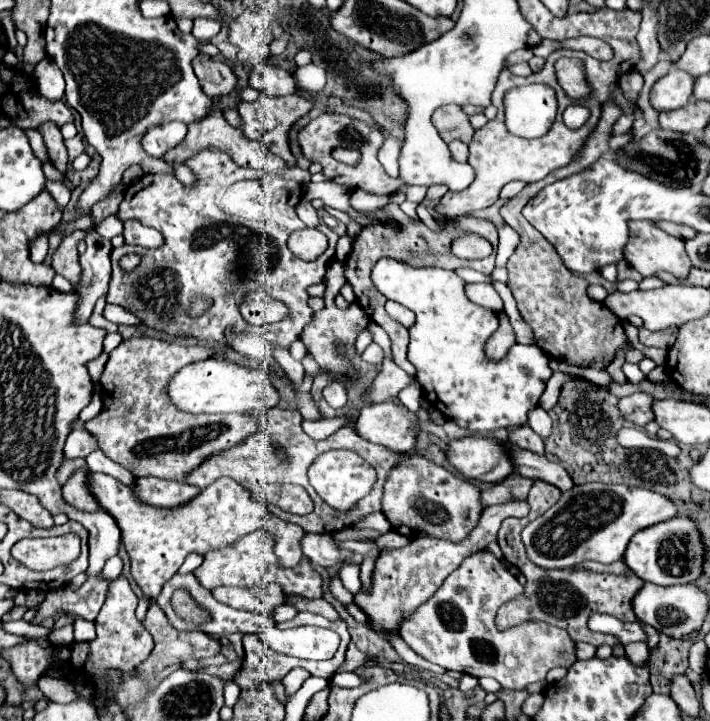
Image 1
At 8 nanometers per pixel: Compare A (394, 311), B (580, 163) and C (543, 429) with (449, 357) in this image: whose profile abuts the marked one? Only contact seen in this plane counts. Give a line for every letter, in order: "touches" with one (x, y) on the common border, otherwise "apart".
A: touches (406, 307)
B: touches (542, 350)
C: touches (528, 412)

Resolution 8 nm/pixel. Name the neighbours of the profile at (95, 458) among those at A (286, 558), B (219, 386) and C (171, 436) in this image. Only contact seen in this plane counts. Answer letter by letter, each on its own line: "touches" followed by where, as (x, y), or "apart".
A: touches (113, 476)
B: apart
C: touches (116, 462)

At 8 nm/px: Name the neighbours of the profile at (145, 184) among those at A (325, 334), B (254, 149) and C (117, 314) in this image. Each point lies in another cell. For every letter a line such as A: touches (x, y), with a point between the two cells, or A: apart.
A: touches (306, 324)
B: touches (227, 154)
C: touches (125, 309)

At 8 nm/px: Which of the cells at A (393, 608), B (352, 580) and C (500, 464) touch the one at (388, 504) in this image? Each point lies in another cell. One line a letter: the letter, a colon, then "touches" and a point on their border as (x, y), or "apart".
A: touches (449, 539)
B: apart
C: touches (469, 479)

